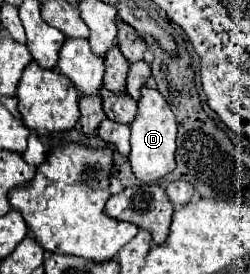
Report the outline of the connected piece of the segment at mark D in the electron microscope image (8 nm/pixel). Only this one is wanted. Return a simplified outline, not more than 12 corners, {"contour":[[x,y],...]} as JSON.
{"contour":[[141,89],[129,163],[155,183],[175,169],[177,123],[155,89]]}

